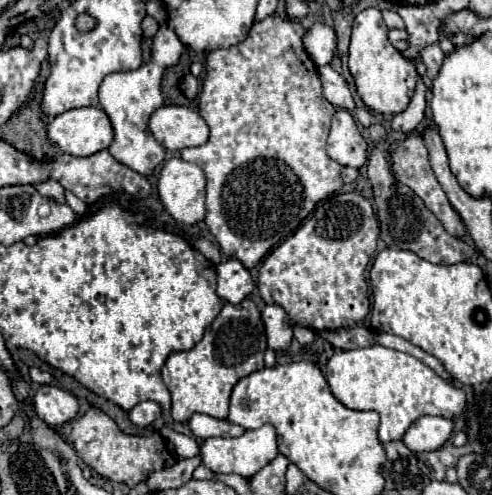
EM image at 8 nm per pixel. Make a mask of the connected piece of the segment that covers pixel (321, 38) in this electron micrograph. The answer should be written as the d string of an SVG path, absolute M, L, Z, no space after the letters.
M315 23L313 27L307 29L303 41L305 41L305 49L307 49L309 57L315 61L315 65L321 67L321 65L329 65L333 61L335 45L337 45L333 27Z

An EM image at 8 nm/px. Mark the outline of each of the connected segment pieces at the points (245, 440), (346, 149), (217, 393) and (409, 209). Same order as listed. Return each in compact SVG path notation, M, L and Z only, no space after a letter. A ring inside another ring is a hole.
M263 425L259 429L245 431L241 437L209 437L203 441L199 457L201 457L201 463L215 473L237 473L249 479L279 453L275 437L277 435L273 425Z
M339 109L333 115L331 133L327 139L327 155L339 165L361 167L367 161L367 141L361 137L355 119L347 109Z
M243 299L237 305L225 303L221 313L205 329L203 339L189 351L171 353L163 365L163 383L173 399L171 417L175 421L187 421L193 413L205 413L227 419L233 385L263 367L265 349L267 337L259 307L251 299Z
M373 149L371 155L369 155L367 175L369 175L371 185L373 185L373 201L377 205L377 219L379 219L381 239L385 241L387 247L413 251L415 255L419 255L421 259L427 259L429 263L453 265L453 263L469 261L469 257L475 253L475 249L471 249L463 239L459 239L455 235L449 235L445 231L443 223L425 207L425 203L409 187L401 185L391 175L389 163L379 149ZM457 251L459 251L459 255L457 255Z

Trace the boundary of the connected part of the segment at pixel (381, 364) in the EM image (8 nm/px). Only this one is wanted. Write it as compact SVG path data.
M383 345L335 353L325 369L325 379L339 403L357 411L377 411L381 415L379 439L383 443L403 439L409 425L421 415L445 415L455 419L465 407L465 391L443 381L433 369L409 353Z

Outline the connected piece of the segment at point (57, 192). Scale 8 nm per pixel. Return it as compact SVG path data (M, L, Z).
M55 179L41 181L41 183L37 183L35 187L37 187L37 191L39 191L41 195L51 197L51 199L55 199L55 201L59 201L59 203L65 203L65 199L63 199L63 187L61 187Z

